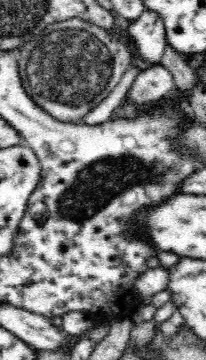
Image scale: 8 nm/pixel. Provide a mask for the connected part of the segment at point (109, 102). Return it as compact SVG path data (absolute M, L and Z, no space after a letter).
M135 63L132 64L110 94L94 107L94 109L86 113L86 115L83 115L79 120L71 122L74 125L98 125L110 120L113 111L121 104L121 101L126 98L126 93L128 93L131 85L134 83L134 78L141 71Z

